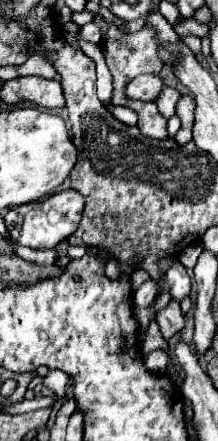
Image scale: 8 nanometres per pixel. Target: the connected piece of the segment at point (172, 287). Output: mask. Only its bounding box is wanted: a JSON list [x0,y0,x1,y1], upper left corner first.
[161,264,191,300]

